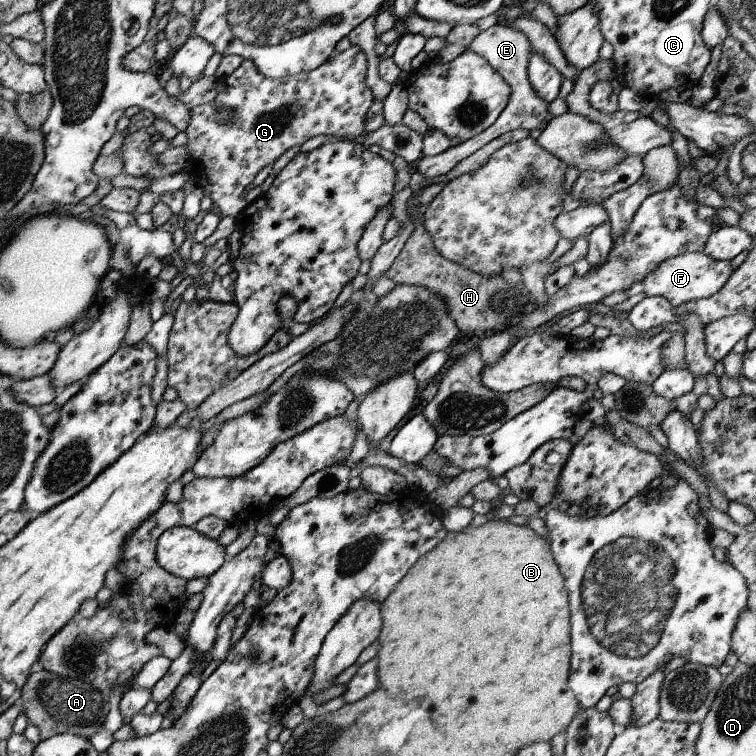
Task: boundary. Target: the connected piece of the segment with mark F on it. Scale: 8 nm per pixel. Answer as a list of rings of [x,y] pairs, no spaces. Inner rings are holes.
[[[704,252],[686,253],[660,262],[656,272],[648,274],[646,280],[642,281],[640,286],[643,288],[646,297],[662,296],[676,309],[676,306],[686,304],[690,300],[708,299],[716,292],[720,292],[726,286],[728,278],[732,276],[733,272],[731,262],[728,260],[713,260]]]

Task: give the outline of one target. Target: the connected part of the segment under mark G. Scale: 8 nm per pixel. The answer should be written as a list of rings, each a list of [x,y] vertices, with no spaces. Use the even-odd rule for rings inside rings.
[[[357,45],[350,46],[344,52],[334,52],[330,60],[311,72],[285,79],[267,78],[262,72],[258,72],[252,60],[241,60],[232,74],[216,80],[216,97],[212,103],[192,108],[190,124],[185,131],[188,137],[186,170],[192,181],[202,187],[205,194],[210,194],[216,211],[222,217],[236,219],[249,206],[246,199],[241,198],[246,186],[252,184],[257,174],[264,167],[274,164],[286,150],[296,145],[302,146],[317,135],[326,135],[329,141],[358,143],[358,138],[370,134],[364,130],[364,122],[375,100],[372,91],[366,86],[367,71],[367,58]],[[220,106],[232,110],[234,118],[228,122],[218,122],[216,108]]]

